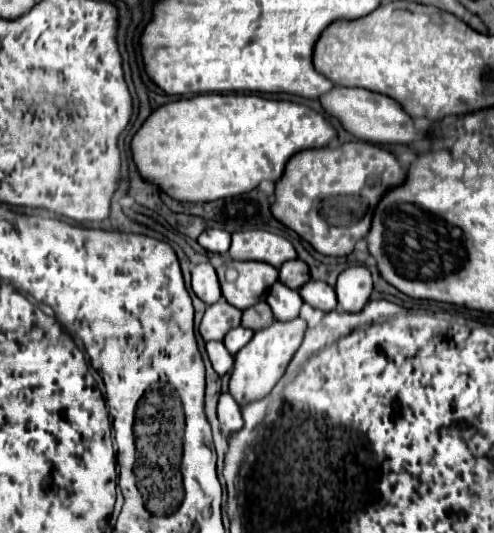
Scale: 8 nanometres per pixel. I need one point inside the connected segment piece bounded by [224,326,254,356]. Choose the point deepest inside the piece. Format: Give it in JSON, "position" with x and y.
{"position":[237,337]}

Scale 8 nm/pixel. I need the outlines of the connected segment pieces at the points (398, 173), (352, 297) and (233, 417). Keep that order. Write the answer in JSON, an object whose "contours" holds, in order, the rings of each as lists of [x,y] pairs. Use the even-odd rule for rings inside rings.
{"contours":[[[[346,142],[338,148],[314,148],[310,152],[298,152],[290,164],[286,164],[286,176],[276,184],[276,202],[272,204],[272,214],[284,226],[300,234],[310,246],[324,256],[348,256],[354,250],[354,244],[370,232],[372,216],[384,194],[404,184],[406,168],[400,166],[396,156],[372,142]]],[[[364,266],[346,268],[336,280],[338,306],[344,312],[360,312],[372,294],[372,276]]],[[[228,390],[220,394],[220,400],[218,400],[218,420],[220,420],[220,428],[222,428],[224,436],[228,436],[230,432],[240,430],[242,424],[244,424],[242,414],[240,414],[240,406],[238,406],[238,402],[234,400],[234,396]]]]}

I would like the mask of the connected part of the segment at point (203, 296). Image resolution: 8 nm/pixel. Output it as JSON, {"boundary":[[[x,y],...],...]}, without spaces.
{"boundary":[[[204,262],[204,264],[192,266],[192,290],[208,306],[222,298],[218,276],[216,276],[216,270],[212,268],[212,264]]]}

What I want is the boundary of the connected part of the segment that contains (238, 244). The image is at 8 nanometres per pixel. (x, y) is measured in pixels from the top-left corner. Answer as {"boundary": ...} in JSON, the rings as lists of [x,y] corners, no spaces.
{"boundary":[[[240,230],[232,234],[232,246],[228,250],[232,260],[258,260],[280,268],[286,260],[296,258],[294,246],[278,234],[266,230]]]}

